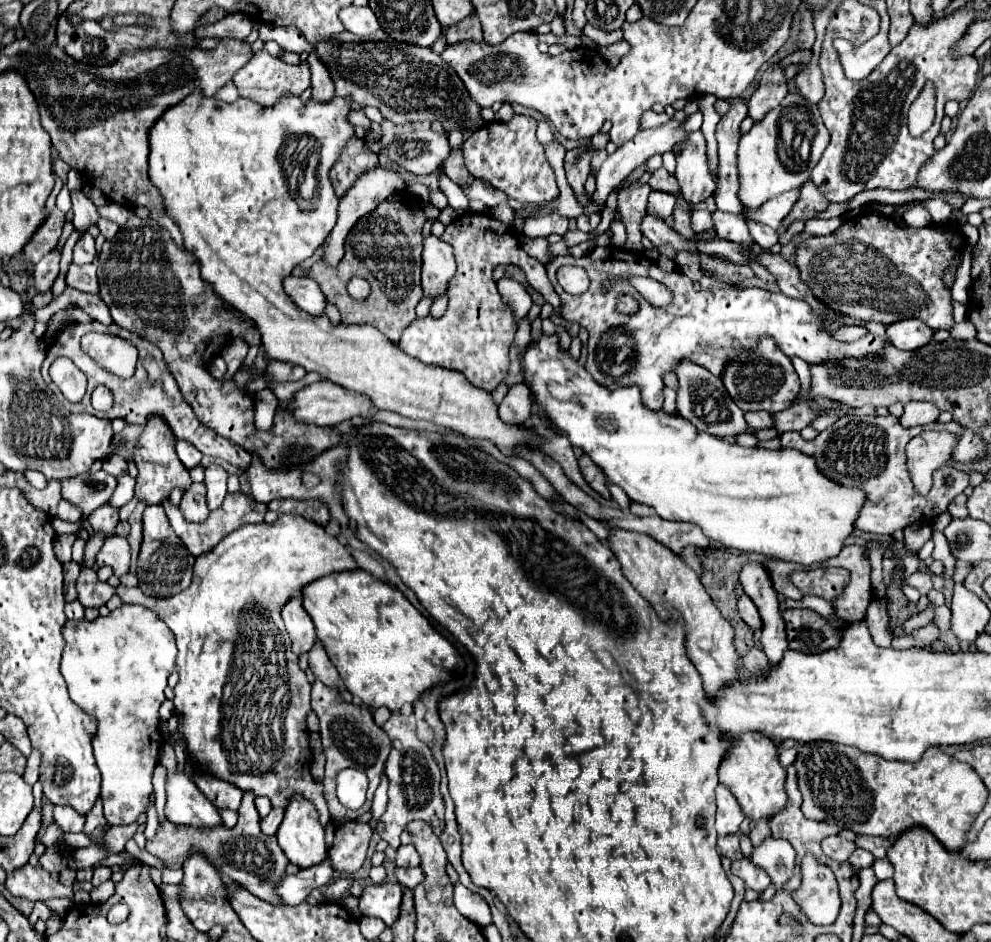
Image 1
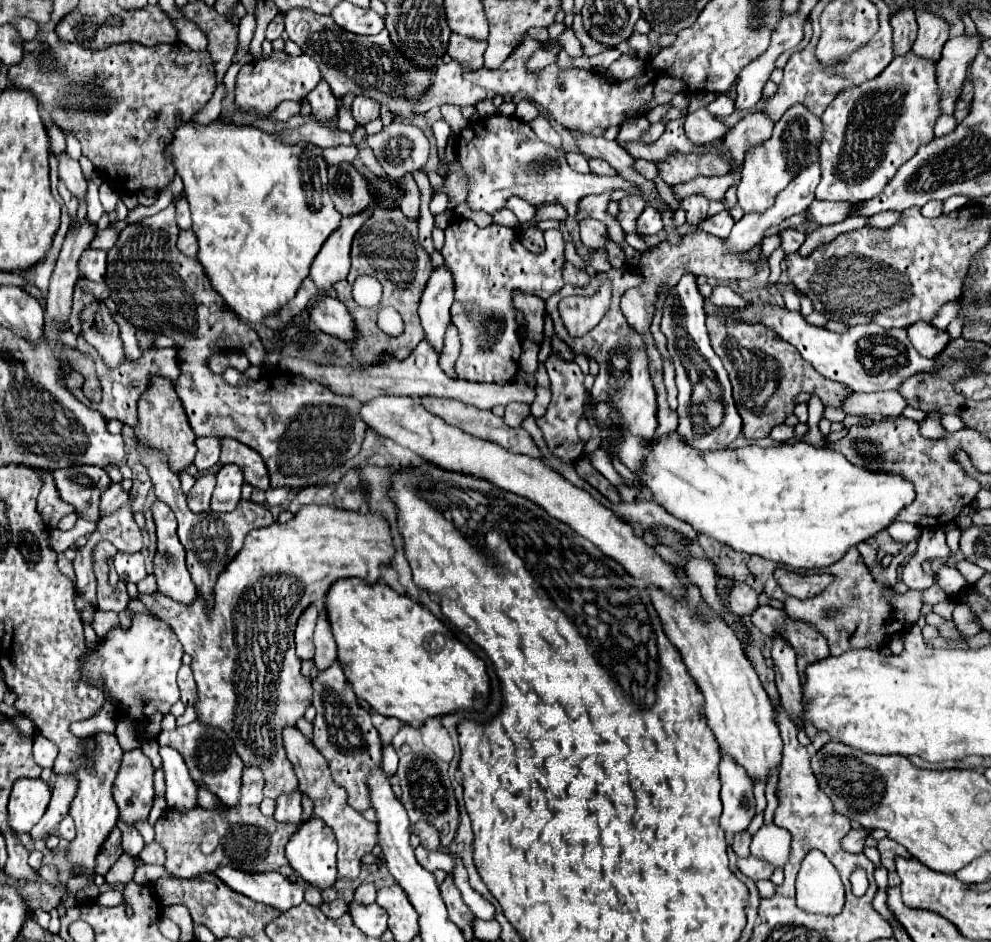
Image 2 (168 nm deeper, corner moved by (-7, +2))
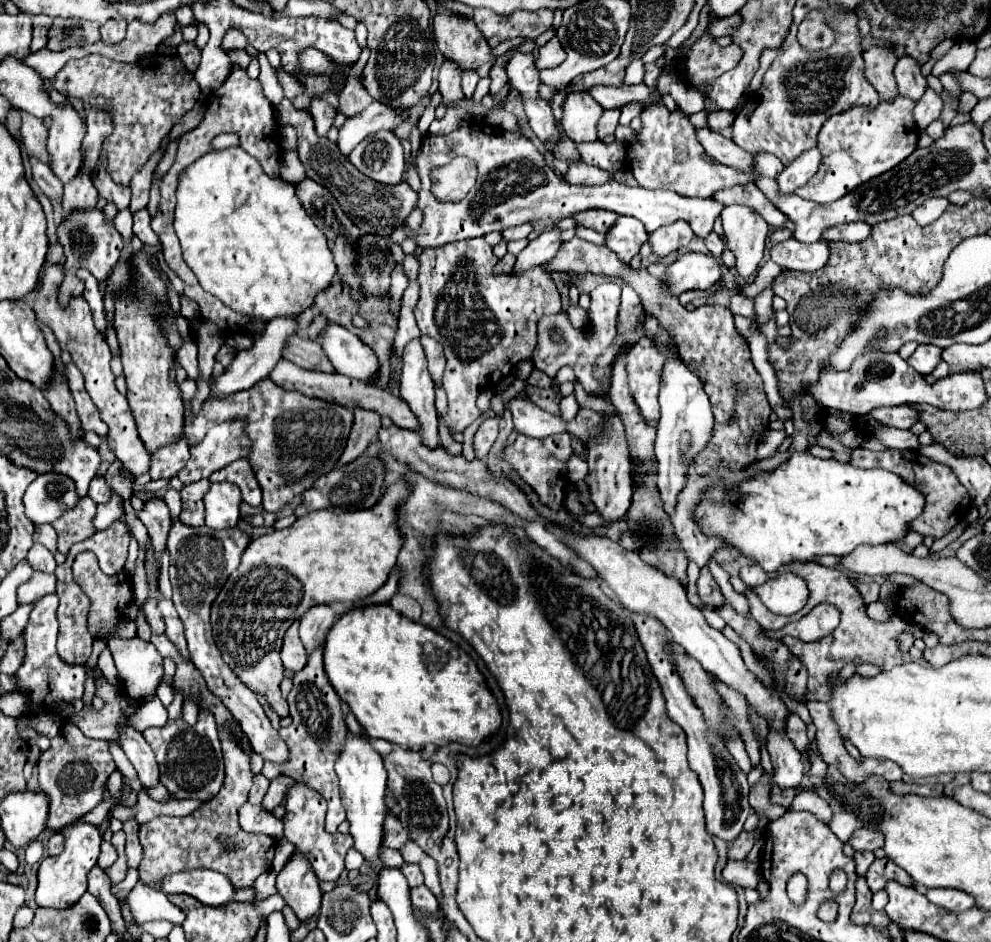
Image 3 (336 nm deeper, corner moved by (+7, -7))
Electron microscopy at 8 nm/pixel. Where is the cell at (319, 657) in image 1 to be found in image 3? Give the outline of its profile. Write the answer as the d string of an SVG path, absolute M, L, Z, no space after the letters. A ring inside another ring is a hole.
M316 605L300 619L300 639L308 653L312 653L326 637L328 629L336 621L336 611L330 605Z

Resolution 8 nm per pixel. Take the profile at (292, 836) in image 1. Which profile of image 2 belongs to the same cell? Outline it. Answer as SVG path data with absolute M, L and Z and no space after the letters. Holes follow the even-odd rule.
M316 816L308 818L306 822L302 822L298 826L294 836L286 844L286 858L304 882L308 882L308 884L312 884L320 890L326 890L326 888L334 886L334 882L338 878L338 874L336 874L336 840L334 840L334 832L330 832L330 828L326 824L322 824L322 820L318 820Z

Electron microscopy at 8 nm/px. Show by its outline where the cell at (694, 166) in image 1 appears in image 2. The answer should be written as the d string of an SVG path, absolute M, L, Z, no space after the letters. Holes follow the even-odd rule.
M690 194L686 200L682 200L682 208L686 208L686 220L690 224L698 224L708 214L710 200L704 194Z

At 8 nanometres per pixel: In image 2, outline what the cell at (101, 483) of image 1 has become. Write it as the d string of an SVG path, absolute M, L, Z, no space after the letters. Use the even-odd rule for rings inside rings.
M70 466L54 472L60 498L76 508L76 514L96 522L100 518L100 496L110 488L112 480L98 466Z

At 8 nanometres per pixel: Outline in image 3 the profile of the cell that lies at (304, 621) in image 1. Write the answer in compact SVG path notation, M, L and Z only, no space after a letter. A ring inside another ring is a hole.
M294 623L286 635L284 635L284 645L282 645L282 663L290 671L300 671L306 665L308 653L298 637L298 623Z

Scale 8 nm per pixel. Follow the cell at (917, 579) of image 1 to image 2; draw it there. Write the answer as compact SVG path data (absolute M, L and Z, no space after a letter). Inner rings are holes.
M850 548L842 560L838 560L836 564L832 564L828 568L828 572L836 576L836 580L822 594L808 598L808 600L798 600L794 596L788 596L776 584L772 572L778 566L779 564L772 562L772 560L766 560L760 556L750 556L750 560L748 560L748 570L762 580L764 592L770 598L782 600L784 610L790 618L814 624L828 638L832 656L838 656L838 654L852 650L852 648L868 648L868 646L882 648L890 640L892 634L910 628L920 616L924 590L910 589L905 594L899 594L894 590L888 590L886 586L880 586L872 578L872 574L868 572L868 568L866 568L866 564L856 548ZM828 610L834 610L834 614L828 616L826 614Z

